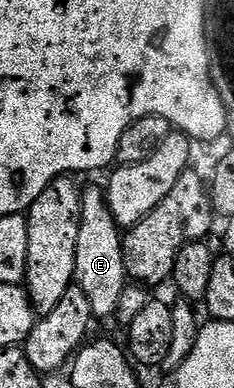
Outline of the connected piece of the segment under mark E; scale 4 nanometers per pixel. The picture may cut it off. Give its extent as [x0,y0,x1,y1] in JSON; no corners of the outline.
[74,187,128,321]

